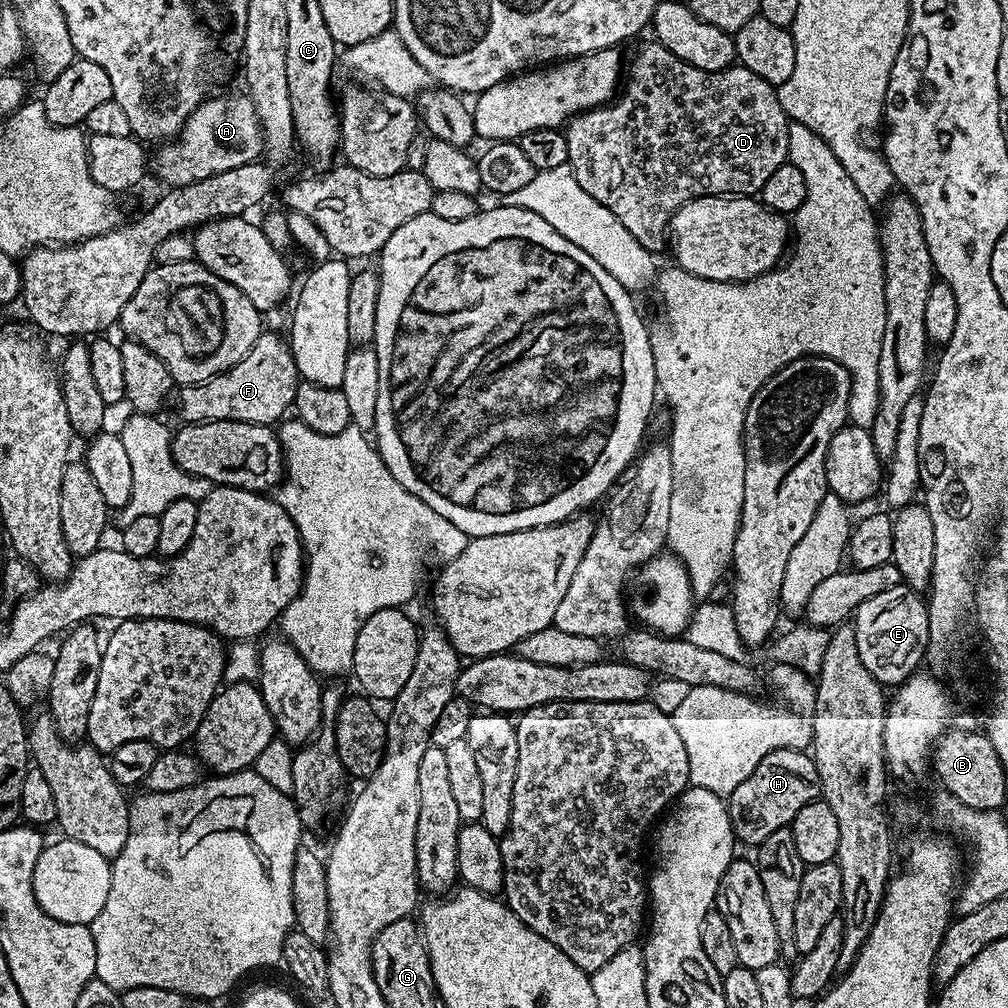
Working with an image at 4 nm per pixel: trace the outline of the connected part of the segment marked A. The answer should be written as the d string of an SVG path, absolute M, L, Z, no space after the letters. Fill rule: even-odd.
M247 94L215 96L204 99L190 114L180 133L161 143L156 156L154 152L154 172L156 168L165 185L193 184L202 178L234 170L234 166L246 166L261 159L265 151L264 135L252 99Z

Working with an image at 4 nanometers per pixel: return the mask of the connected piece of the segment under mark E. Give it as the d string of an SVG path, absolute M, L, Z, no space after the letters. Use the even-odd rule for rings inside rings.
M901 582L874 598L866 598L854 613L858 658L882 686L899 686L925 663L928 655L928 606L925 597Z

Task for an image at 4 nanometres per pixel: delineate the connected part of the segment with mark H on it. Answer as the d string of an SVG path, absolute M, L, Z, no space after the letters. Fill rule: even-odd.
M779 748L758 766L754 766L754 774L742 782L727 796L728 817L732 823L732 835L749 846L762 843L774 830L791 825L792 819L810 802L821 799L818 766L812 761L807 751L799 748Z

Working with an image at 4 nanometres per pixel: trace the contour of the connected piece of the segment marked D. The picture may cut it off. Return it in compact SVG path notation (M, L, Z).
M659 42L651 43L642 45L633 54L632 61L629 64L627 61L626 75L615 99L611 103L592 108L589 112L580 112L577 116L573 116L563 129L563 134L566 146L570 146L567 163L572 167L574 178L578 178L578 186L582 186L582 190L586 190L586 194L590 194L594 202L602 202L602 206L606 206L610 214L614 214L614 218L618 218L618 222L622 222L622 226L626 226L626 230L630 230L630 234L638 238L638 242L647 252L659 254L663 248L665 251L666 241L670 236L672 216L686 202L703 196L755 197L760 193L762 186L766 186L767 180L770 179L770 174L774 174L774 170L778 170L778 166L782 166L788 159L790 121L782 110L782 102L778 102L776 88L770 82L766 82L766 78L758 78L754 70L733 66L721 72L703 72L698 70L698 66L690 66L690 62L682 62L682 58L670 54L670 50L666 50L666 46L662 46Z

